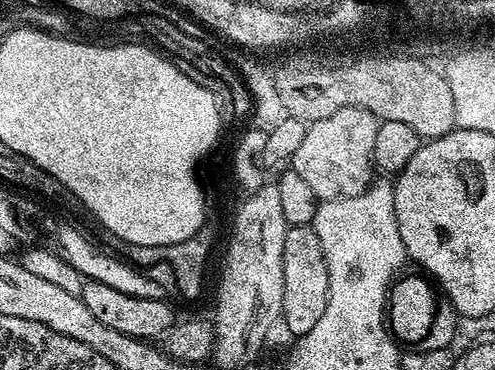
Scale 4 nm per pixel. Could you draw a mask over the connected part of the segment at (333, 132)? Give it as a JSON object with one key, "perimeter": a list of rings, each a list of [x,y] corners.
{"perimeter":[[[346,107],[307,126],[304,141],[293,150],[292,170],[316,193],[319,201],[356,197],[364,193],[376,175],[372,144],[380,120],[362,107]]]}

